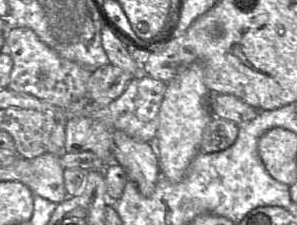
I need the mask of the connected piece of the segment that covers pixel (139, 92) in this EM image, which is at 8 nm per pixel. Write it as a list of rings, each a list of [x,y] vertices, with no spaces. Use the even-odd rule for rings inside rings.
[[[144,73],[134,77],[123,94],[113,102],[92,110],[90,117],[76,117],[66,122],[65,153],[93,152],[99,158],[111,156],[112,135],[120,130],[136,140],[151,143],[159,125],[159,111],[167,90],[167,83]]]

